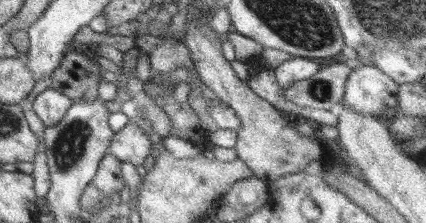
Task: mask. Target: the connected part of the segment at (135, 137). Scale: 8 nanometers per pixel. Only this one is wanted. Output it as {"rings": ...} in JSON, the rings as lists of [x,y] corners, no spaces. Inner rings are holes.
{"rings":[[[130,122],[114,134],[107,152],[116,156],[121,162],[130,162],[140,166],[151,154],[150,149],[155,147],[148,137],[147,130],[139,124]]]}

